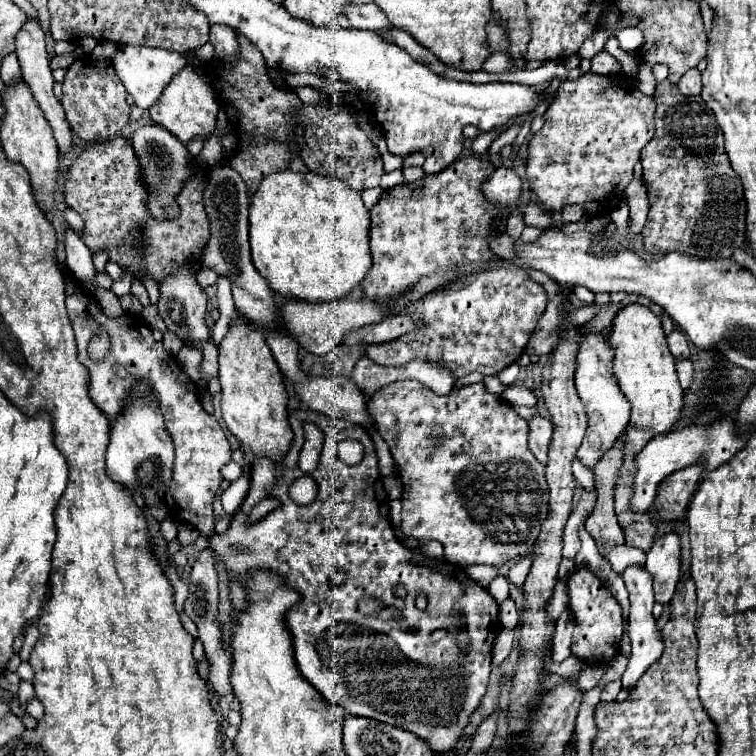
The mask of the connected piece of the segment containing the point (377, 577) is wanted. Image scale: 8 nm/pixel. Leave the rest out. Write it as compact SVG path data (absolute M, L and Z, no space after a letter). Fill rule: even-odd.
M295 409L289 413L289 425L293 433L297 435L289 447L289 451L283 455L281 461L273 461L269 457L255 455L257 461L253 461L253 473L251 473L251 487L241 503L241 507L235 511L231 519L231 527L221 533L213 535L209 539L211 549L221 557L221 561L227 567L229 573L229 599L231 609L235 613L243 613L249 605L249 593L245 589L247 585L247 573L265 569L269 573L275 573L283 577L285 585L295 589L299 593L299 603L295 603L285 613L285 627L291 633L293 639L293 653L297 667L301 675L321 693L327 701L331 701L337 707L343 707L351 715L369 717L381 723L395 725L403 731L409 731L423 739L435 753L445 755L455 751L457 743L463 737L463 731L469 723L469 717L477 711L491 673L491 647L497 637L497 603L495 599L479 587L473 579L465 575L465 569L451 565L443 561L431 561L423 553L415 553L401 545L401 541L393 533L393 525L389 519L389 497L381 483L381 473L377 469L377 455L373 441L369 433L347 419L337 419L329 415L321 415L315 411ZM311 421L321 427L325 441L321 449L321 459L317 469L311 473L303 473L297 465L299 453L303 447L303 423ZM345 439L357 439L365 447L365 457L359 465L345 465L337 453L337 447ZM309 475L317 481L317 499L311 505L297 505L289 499L287 487L293 479ZM267 497L273 497L279 501L279 507L273 509L269 515L265 515L259 521L251 521L249 513L257 501L263 501ZM231 545L241 545L249 549L249 553L233 553ZM331 569L343 569L347 579L341 587L333 587L329 583ZM395 587L407 589L407 597L397 597L393 591ZM417 595L427 597L427 609L419 611L415 607ZM361 597L377 597L383 603L383 609L373 615L359 613L357 605ZM389 607L397 607L403 615L403 621L395 621ZM455 613L465 615L465 629L469 631L469 645L461 649L455 641L441 641L433 643L429 635L435 629L457 629Z

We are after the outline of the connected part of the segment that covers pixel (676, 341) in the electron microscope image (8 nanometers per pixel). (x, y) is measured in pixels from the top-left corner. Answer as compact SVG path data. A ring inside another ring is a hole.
M675 329L669 337L667 337L667 343L669 343L669 349L673 353L675 359L687 359L689 357L689 345L687 345L687 337L683 331Z

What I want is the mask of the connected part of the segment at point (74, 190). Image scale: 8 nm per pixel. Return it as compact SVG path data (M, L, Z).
M115 137L97 145L87 147L85 151L81 151L69 165L67 171L67 179L65 179L65 201L71 209L75 209L83 221L83 233L81 239L85 241L85 245L91 249L91 253L97 251L107 251L109 261L129 267L139 279L143 277L151 277L157 283L161 283L165 277L169 277L171 273L175 273L181 265L199 265L201 263L201 255L203 249L211 237L209 231L209 219L205 213L205 203L203 203L203 191L209 183L209 167L193 161L191 163L191 177L183 183L179 195L177 195L177 203L179 205L187 205L187 209L181 207L181 215L177 219L155 219L147 207L147 199L149 199L149 187L143 181L143 167L139 163L139 157L131 145L129 139L125 137Z

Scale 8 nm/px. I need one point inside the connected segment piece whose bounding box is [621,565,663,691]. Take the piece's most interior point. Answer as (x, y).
(647, 646)

